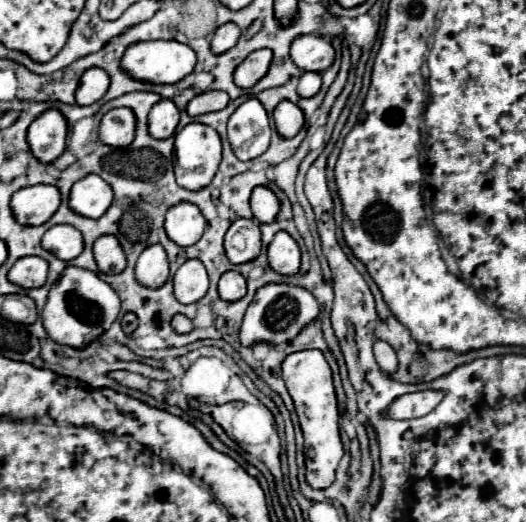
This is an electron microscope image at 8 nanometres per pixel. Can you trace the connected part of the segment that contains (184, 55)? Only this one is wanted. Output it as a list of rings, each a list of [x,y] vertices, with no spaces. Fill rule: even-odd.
[[[139,41],[129,45],[121,57],[121,69],[129,77],[145,83],[167,83],[167,85],[173,85],[187,77],[193,71],[195,63],[197,63],[195,51],[179,41]]]

